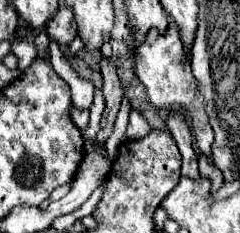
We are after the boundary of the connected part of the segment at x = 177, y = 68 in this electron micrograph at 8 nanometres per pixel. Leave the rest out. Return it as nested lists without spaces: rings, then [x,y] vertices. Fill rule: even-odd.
[[[169,22],[169,28],[165,34],[159,34],[159,30],[149,30],[145,34],[145,40],[135,48],[135,60],[133,70],[137,78],[143,82],[149,94],[149,102],[159,110],[183,110],[191,112],[191,128],[195,130],[195,140],[199,150],[211,158],[211,144],[213,144],[213,128],[207,122],[205,114],[205,102],[201,102],[201,94],[197,94],[197,78],[191,74],[191,58],[187,54],[185,44],[181,42],[181,34],[175,26],[175,22]]]

